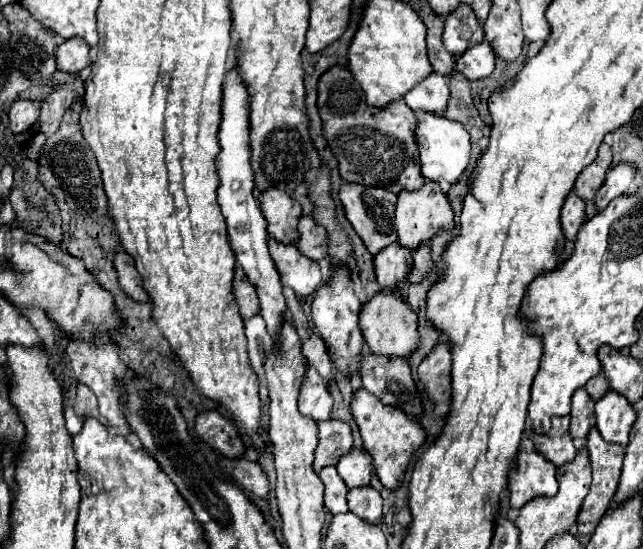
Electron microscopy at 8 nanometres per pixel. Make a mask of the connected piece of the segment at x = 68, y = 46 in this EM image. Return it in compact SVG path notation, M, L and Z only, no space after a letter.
M72 37L56 47L56 67L64 73L80 73L84 67L90 65L90 47L80 37Z

